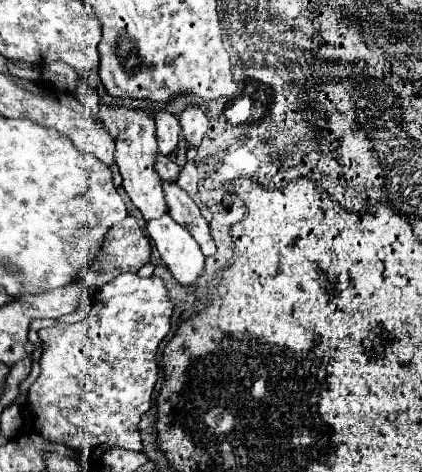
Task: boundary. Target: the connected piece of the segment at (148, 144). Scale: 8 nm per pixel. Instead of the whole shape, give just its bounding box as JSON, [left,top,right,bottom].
[99,103,167,221]

